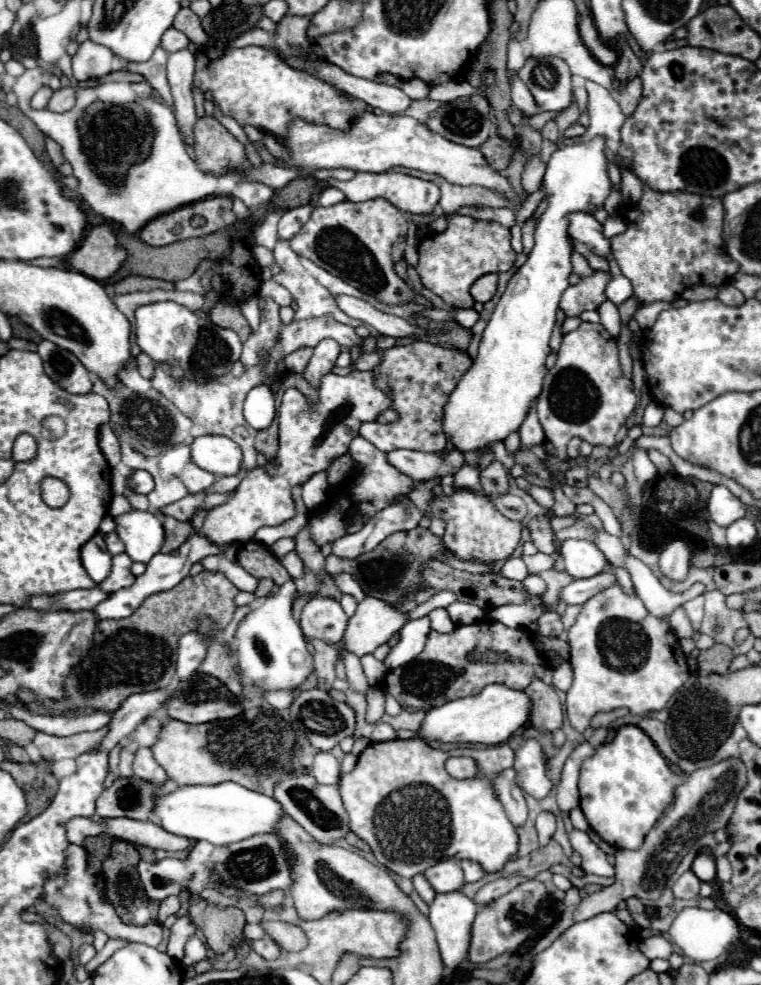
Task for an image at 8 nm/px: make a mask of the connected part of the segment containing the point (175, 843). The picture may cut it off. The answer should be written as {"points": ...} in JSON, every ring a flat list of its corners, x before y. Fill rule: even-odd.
{"points":[[110,818,104,820,108,826,108,834,120,840,126,840,134,846,148,846,154,850,186,850,190,846,188,838,174,836,162,830,158,824,146,820,132,820,132,818]]}

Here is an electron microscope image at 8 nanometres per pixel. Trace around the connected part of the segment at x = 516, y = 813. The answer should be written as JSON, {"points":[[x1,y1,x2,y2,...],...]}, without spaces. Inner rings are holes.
{"points":[[512,768,504,770,496,778,494,786,496,786,500,802,506,808,508,820,514,824,514,828,524,826,524,822,528,818,528,806,526,806,526,800,524,800,524,790,516,784,516,772]]}

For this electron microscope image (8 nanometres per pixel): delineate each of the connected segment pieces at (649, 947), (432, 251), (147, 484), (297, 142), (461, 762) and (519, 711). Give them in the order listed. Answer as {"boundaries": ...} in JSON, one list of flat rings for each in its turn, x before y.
{"boundaries":[[[654,936,654,938,648,938,648,940,642,940,640,942,640,950,644,952,644,956,648,960,654,960,654,958,668,958,672,952,674,952,674,946,670,940,666,940,664,936]],[[450,216,450,224,444,232,436,234,434,238,426,238,420,242,418,246,420,252,420,260,416,266,416,272,422,280,422,284,434,292,436,296,440,296,448,306,454,308,472,308,474,306,474,298,470,296,470,286,484,274,500,274,500,272,508,272,514,262,516,262,516,252,510,246,510,230,496,224,496,222,482,222,482,220,470,220,468,216]],[[136,470,136,472,130,476,128,484,130,484,130,488,132,488,136,494,148,494,148,492,152,492,152,488,154,488,154,480,152,480,152,476,150,476,146,470]],[[364,112,352,122,350,132,340,132,330,126,316,126,316,124,296,120,290,126,290,132,282,140,282,144,286,146,294,164,306,166,308,170,350,168,354,172,378,174,394,166,402,166,410,170,438,174,450,184,484,186,496,192,498,196,504,196,506,200,510,200,516,210,520,210,524,204,524,200,520,200,514,188,508,184,508,178,504,178,498,170,490,168,480,148,464,148,462,144,452,144,450,140,444,140,444,136,432,132,426,124,420,124,410,116,388,116,388,114,376,116,372,112]],[[448,758,446,772,454,778,470,778,476,774,476,764,472,758]],[[500,684,486,686,480,694,470,698,460,698,454,702,448,702,444,706,432,708,426,712,426,718,422,720,422,726,418,730,418,738,426,744,440,742,440,744,504,744,508,742,526,722,530,714,532,702,530,698,520,692,512,690]]]}

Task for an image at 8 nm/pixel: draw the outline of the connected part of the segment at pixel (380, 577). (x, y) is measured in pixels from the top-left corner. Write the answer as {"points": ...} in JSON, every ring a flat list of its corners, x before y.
{"points":[[420,526,406,530,406,532,394,532,384,542,380,542,372,552,362,554,354,560,344,560,336,556,326,558,326,572,330,576,338,576,342,572,348,572,364,590,368,596,376,596,378,600,384,600,392,606,404,604,406,598,410,598,416,590,428,588,428,582,424,576,420,576,420,568,424,568,424,560,442,560,442,556,448,554,444,540,430,530,424,530]]}

